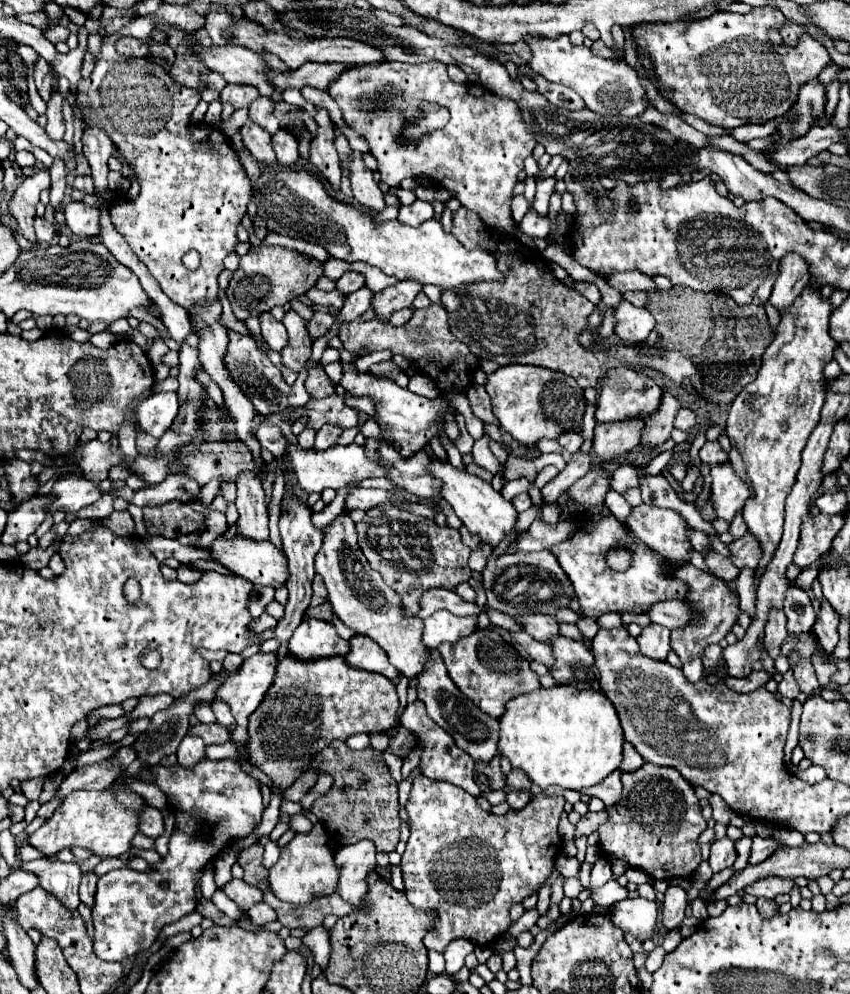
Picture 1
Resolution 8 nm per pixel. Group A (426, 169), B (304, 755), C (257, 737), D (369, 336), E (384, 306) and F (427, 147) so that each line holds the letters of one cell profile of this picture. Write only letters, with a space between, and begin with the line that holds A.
A F
B C
D
E

